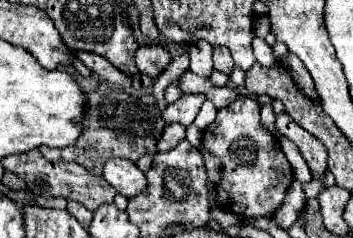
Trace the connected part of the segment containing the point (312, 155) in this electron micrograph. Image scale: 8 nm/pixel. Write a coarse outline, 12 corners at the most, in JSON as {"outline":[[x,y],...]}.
{"outline":[[287,113],[275,125],[293,141],[313,175],[327,171],[323,143],[307,133]]}

